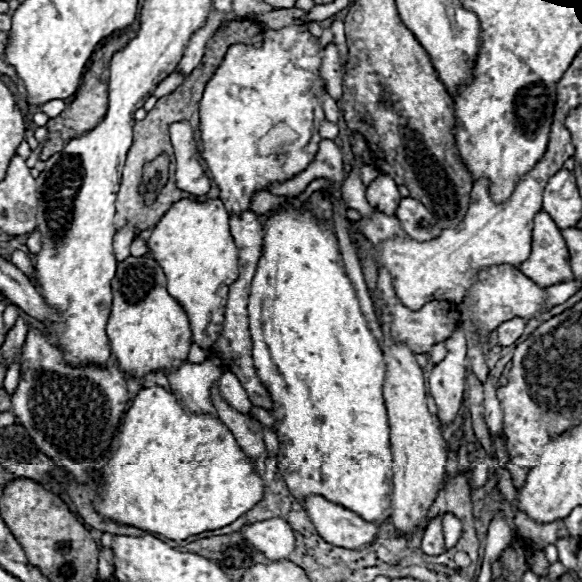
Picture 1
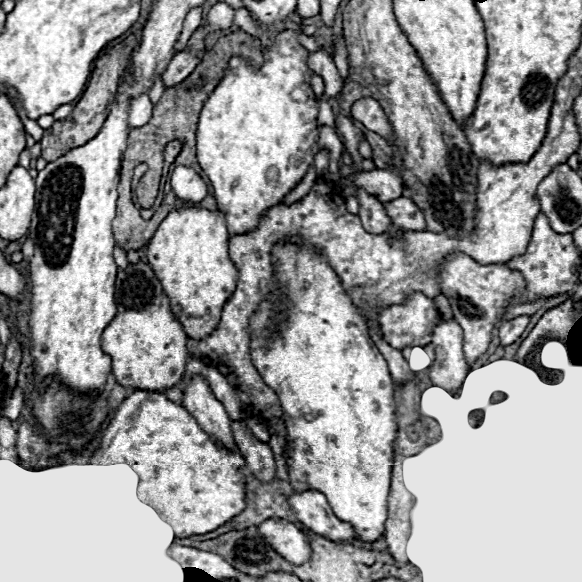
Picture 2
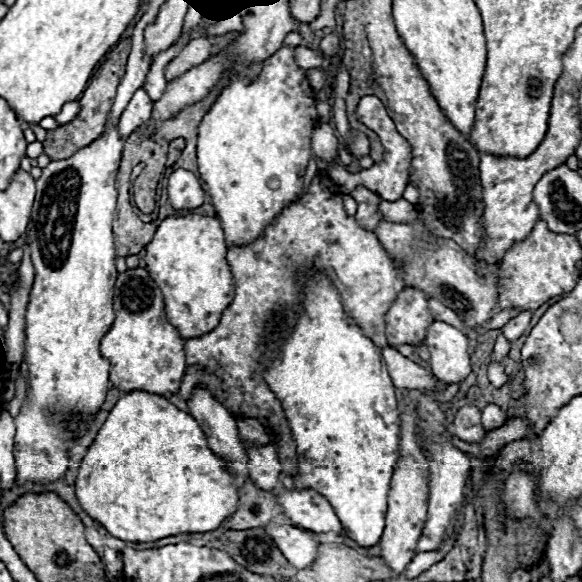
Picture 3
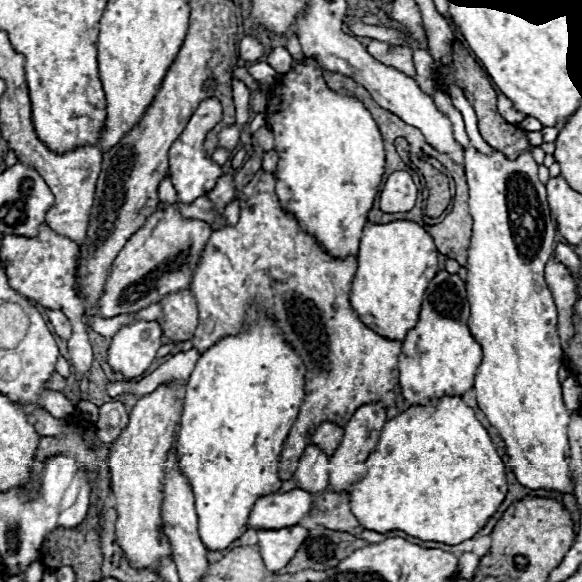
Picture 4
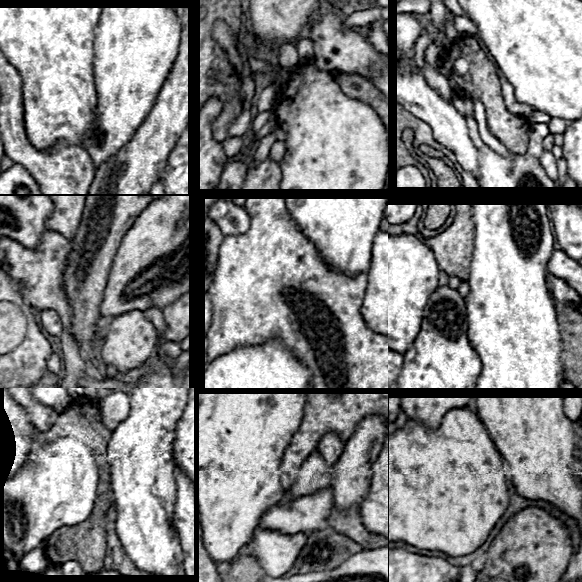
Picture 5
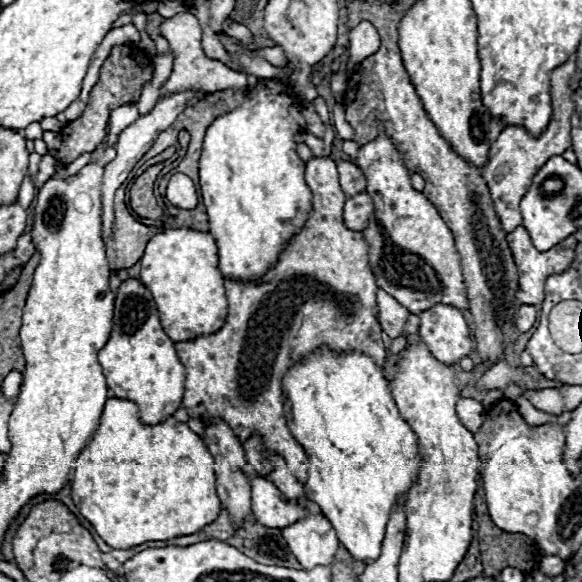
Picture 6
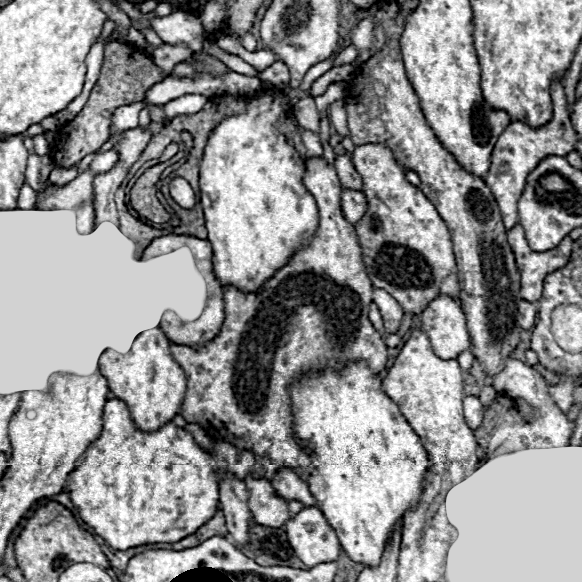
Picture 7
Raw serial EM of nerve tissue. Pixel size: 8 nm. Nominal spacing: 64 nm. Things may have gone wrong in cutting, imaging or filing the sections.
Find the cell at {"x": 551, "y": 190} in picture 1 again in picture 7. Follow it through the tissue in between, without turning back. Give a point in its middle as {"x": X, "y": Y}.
{"x": 547, "y": 216}

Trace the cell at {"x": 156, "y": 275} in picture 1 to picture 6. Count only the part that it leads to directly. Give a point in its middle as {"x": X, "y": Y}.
{"x": 141, "y": 364}

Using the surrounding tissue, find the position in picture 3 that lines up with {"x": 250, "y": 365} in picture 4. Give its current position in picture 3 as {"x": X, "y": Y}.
{"x": 331, "y": 365}

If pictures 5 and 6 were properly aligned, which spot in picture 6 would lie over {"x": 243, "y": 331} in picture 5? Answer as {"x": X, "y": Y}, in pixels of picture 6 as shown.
{"x": 348, "y": 327}

